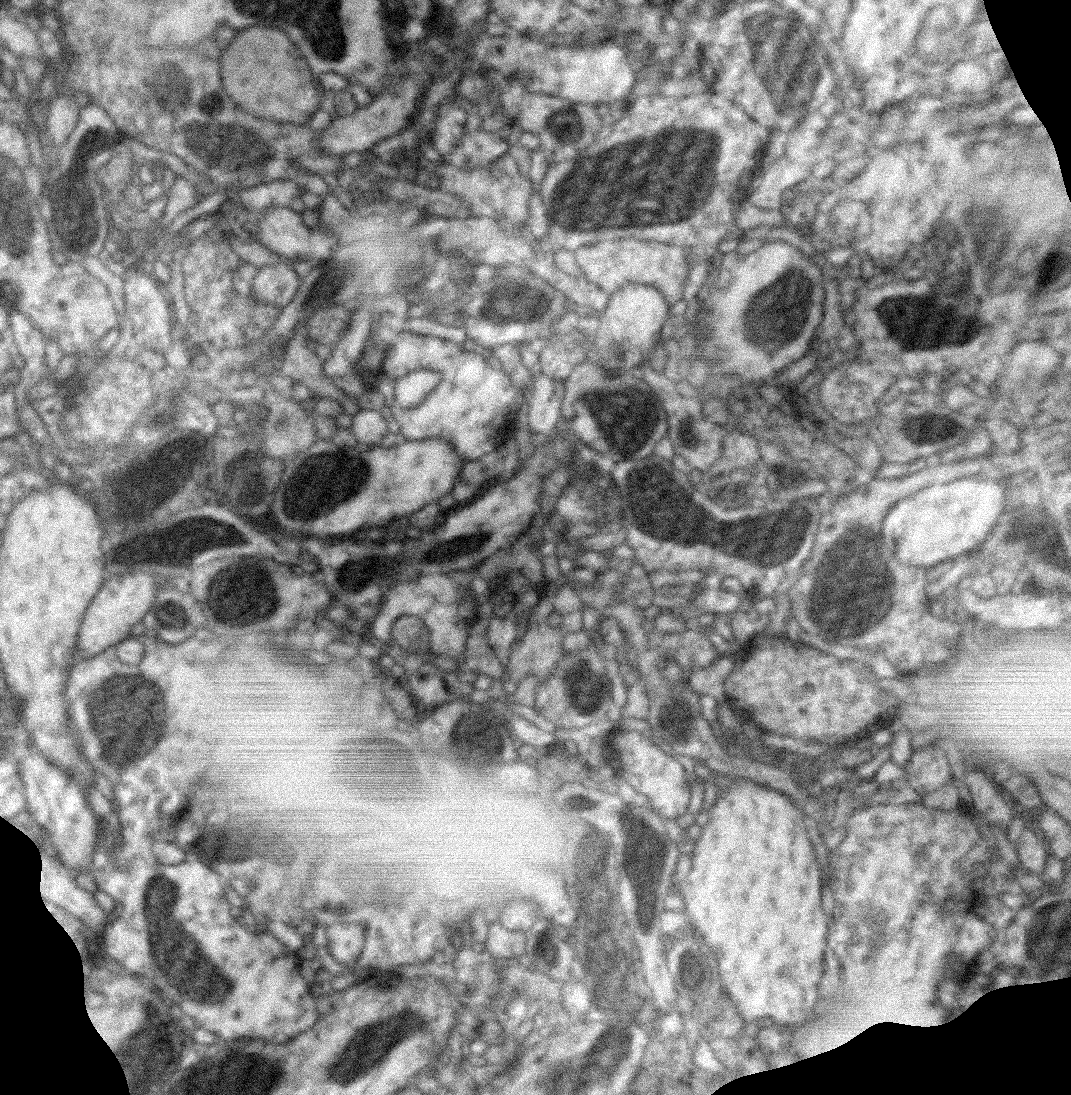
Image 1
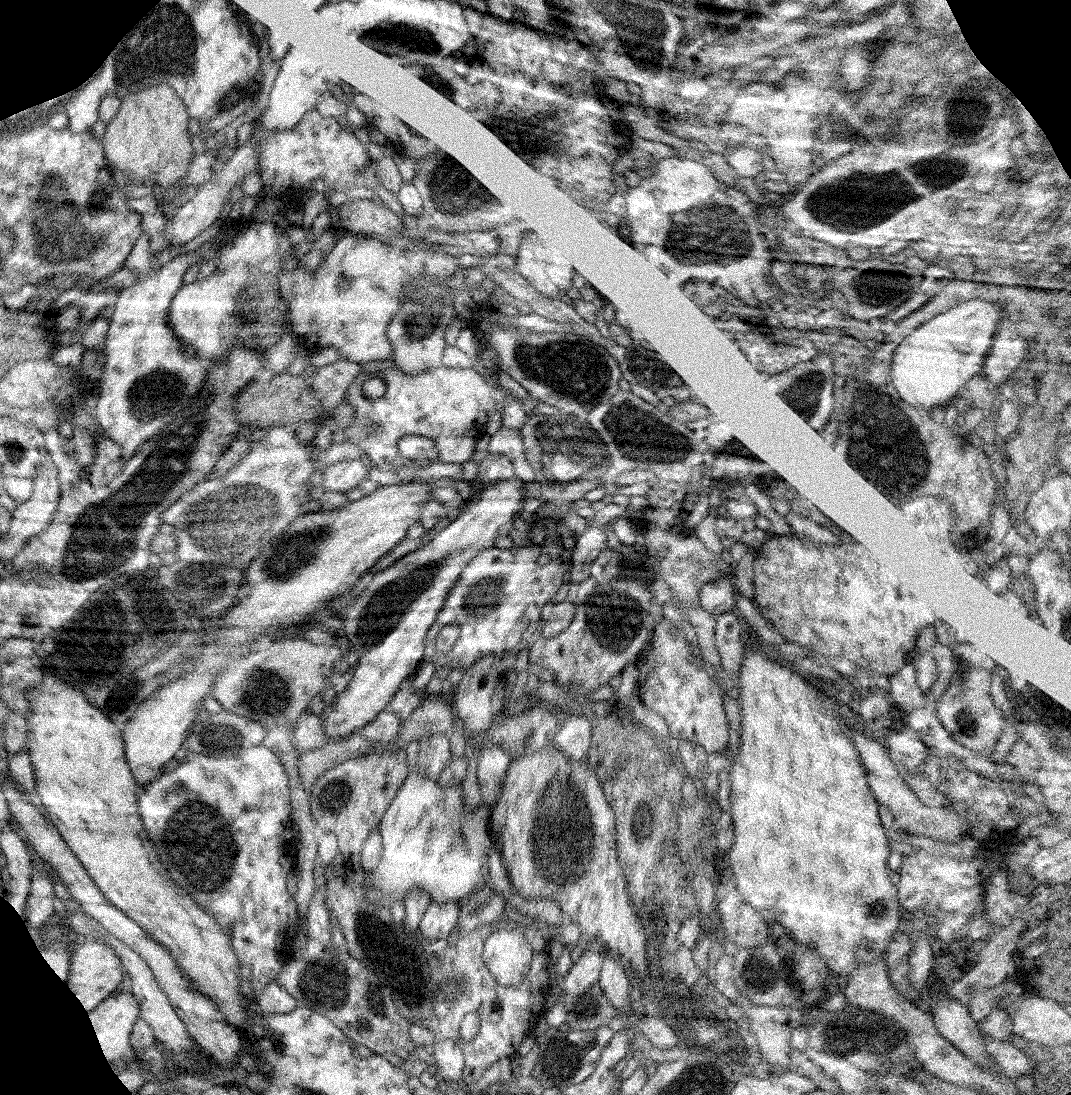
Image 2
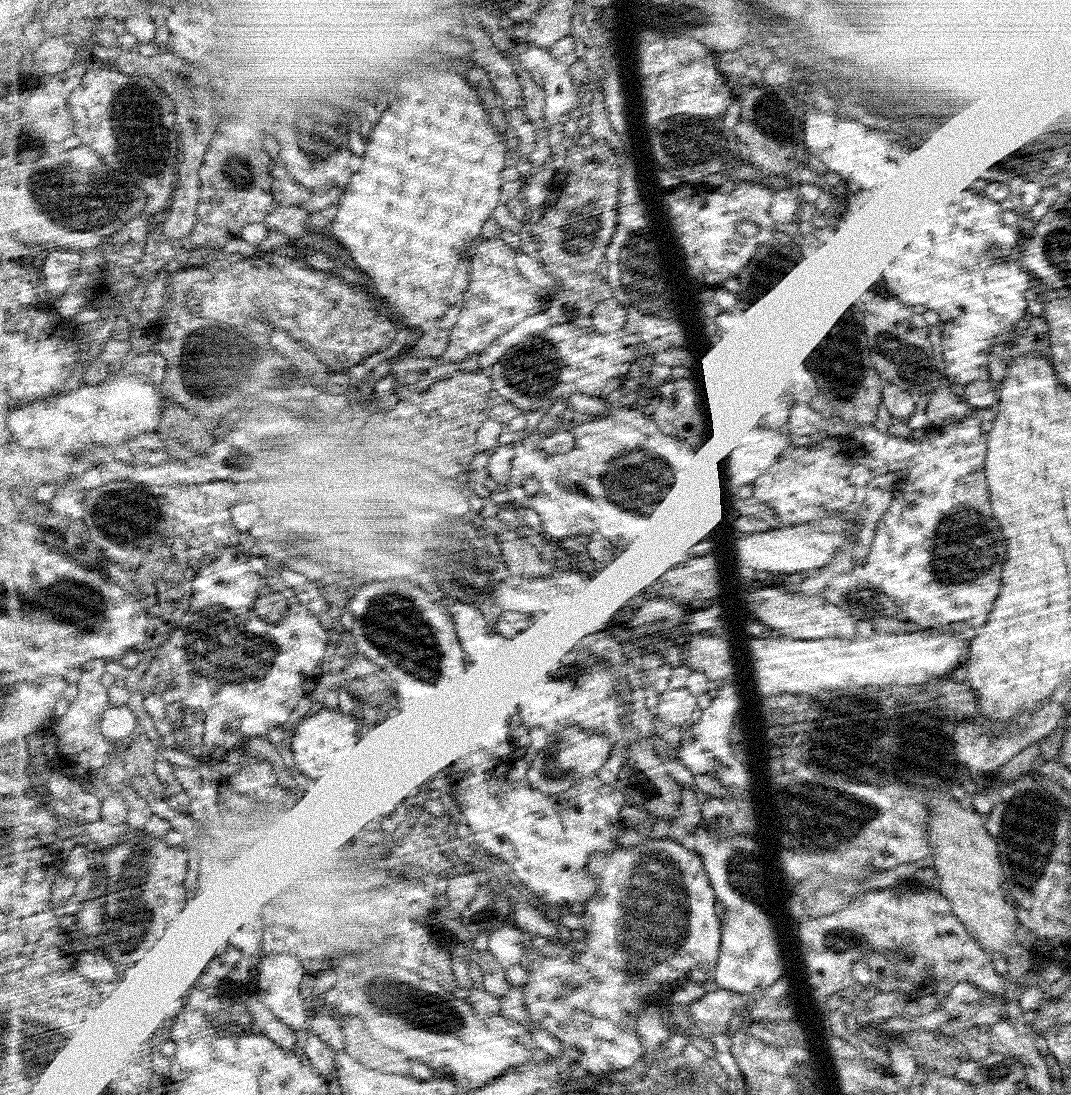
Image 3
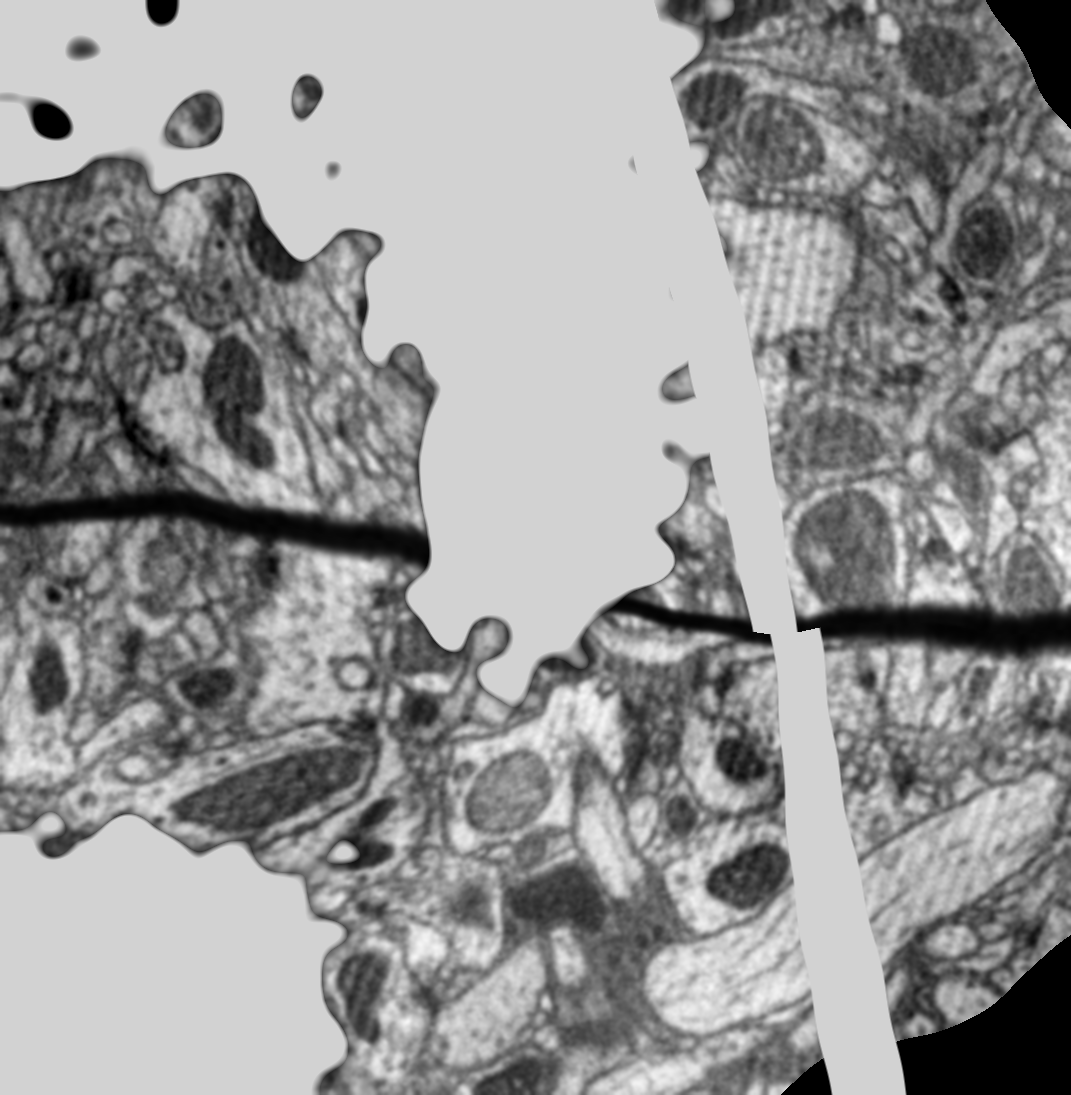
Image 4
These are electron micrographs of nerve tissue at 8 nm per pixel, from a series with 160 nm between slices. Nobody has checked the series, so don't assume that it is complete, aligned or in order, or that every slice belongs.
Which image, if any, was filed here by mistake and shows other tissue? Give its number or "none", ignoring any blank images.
none

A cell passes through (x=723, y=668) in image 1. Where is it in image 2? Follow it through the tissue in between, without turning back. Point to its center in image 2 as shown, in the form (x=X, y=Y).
(x=719, y=596)

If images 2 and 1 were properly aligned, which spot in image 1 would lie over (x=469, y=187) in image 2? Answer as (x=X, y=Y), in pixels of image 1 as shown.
(x=599, y=206)

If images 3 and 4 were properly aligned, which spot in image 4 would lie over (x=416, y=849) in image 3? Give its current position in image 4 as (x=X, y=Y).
(x=197, y=560)

